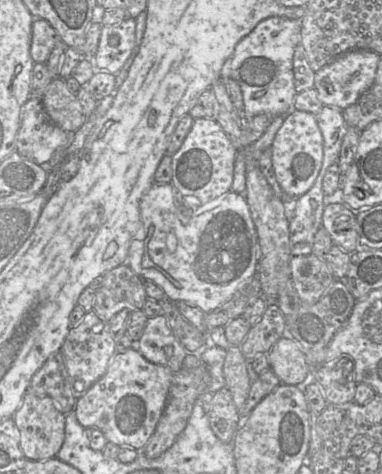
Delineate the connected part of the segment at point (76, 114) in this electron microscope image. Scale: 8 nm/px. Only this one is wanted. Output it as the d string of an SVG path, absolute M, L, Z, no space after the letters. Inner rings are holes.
M55 77L49 83L42 97L42 103L49 119L67 133L75 133L86 120L76 94L69 90L65 79L61 77Z

